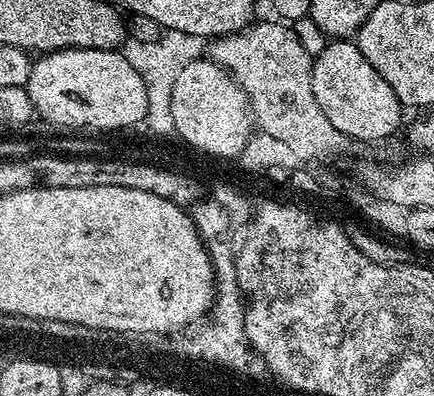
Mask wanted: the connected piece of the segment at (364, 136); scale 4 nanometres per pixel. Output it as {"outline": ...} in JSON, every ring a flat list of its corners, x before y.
{"outline":[[333,39,328,42,329,46,321,54,312,58,313,74,311,75,311,87,314,88,315,100,319,103,320,110,327,115,327,120,341,131,350,142,355,141,385,141,401,125,401,112,403,106,395,91,387,87,387,79,363,59,363,51,349,39]]}

